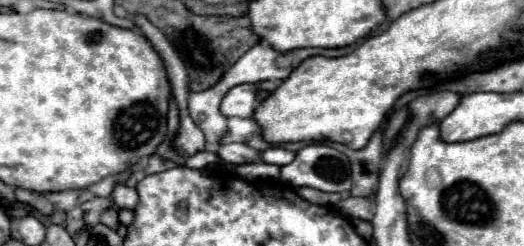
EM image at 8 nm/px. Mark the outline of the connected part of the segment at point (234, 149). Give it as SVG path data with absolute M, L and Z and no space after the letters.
M220 143L218 155L222 161L232 163L232 165L242 165L242 163L258 163L260 161L260 151L252 149L246 143Z

